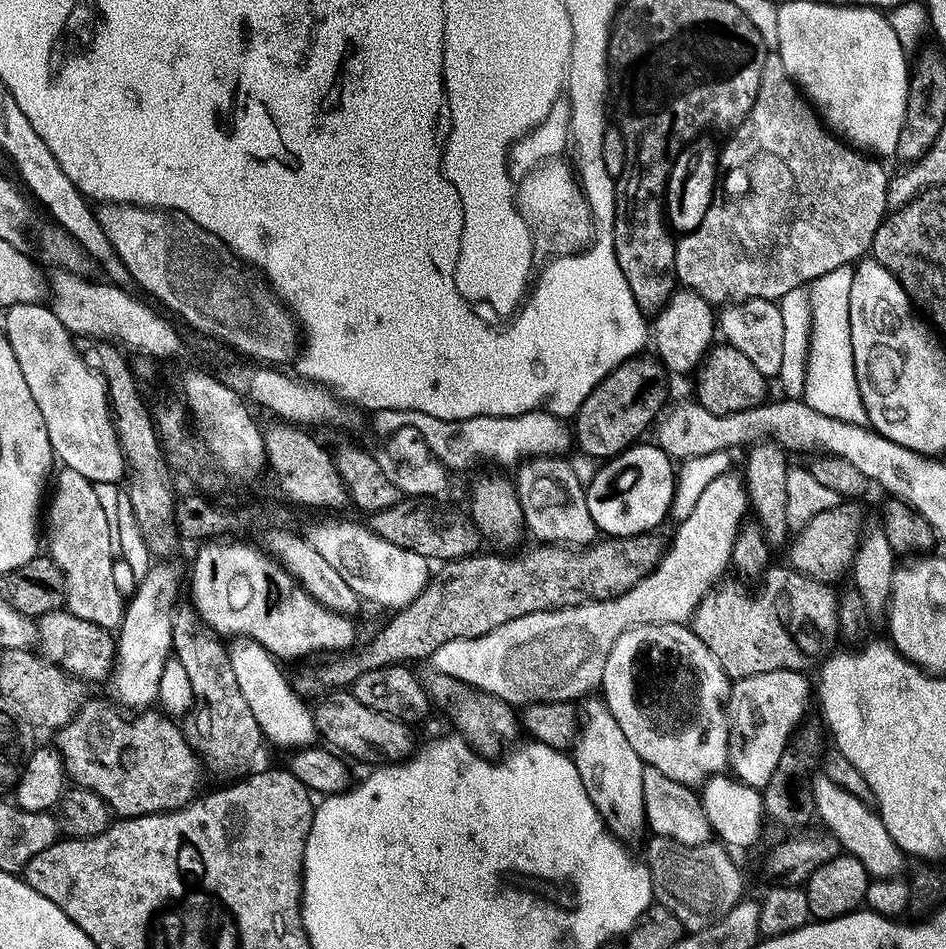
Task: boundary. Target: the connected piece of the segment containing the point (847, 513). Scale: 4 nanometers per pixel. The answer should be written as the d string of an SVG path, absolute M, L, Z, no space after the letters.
M839 506L818 514L804 529L791 537L787 545L787 563L803 576L825 582L837 582L836 580L849 575L861 543L859 514L852 508Z

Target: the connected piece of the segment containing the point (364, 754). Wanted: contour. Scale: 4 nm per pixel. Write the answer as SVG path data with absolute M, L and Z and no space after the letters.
M334 690L325 695L315 705L313 716L317 733L329 747L335 751L358 760L372 761L376 755L386 762L400 762L407 759L415 749L412 736L405 721L390 717L387 711L362 705L351 691Z

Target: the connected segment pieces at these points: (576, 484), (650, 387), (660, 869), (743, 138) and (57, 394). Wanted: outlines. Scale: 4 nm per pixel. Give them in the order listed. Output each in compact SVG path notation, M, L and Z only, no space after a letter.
M559 455L533 456L515 469L516 497L522 506L526 529L539 543L565 542L573 547L595 543L600 531L586 506L586 488L580 476Z
M633 354L628 360L621 362L610 374L598 384L594 391L583 400L582 406L572 418L572 440L575 447L586 456L598 458L597 460L612 459L617 454L624 452L641 439L644 431L651 429L654 420L648 416L640 416L643 408L648 408L648 412L653 418L659 417L665 411L668 400L668 377L664 365L655 355L640 356Z
M657 835L651 839L646 867L652 879L655 903L666 906L666 910L674 913L689 933L702 931L726 918L745 895L740 868L732 861L733 853L723 843L686 846Z
M769 51L766 66L762 66L762 82L758 82L758 98L754 98L754 106L739 126L731 133L725 148L718 152L718 183L712 196L710 210L706 210L706 218L692 232L685 232L676 240L676 273L677 281L685 289L692 289L713 306L724 306L729 302L742 300L771 300L778 302L784 294L808 286L820 275L829 274L838 267L847 264L855 265L871 249L872 239L878 226L889 211L887 200L889 170L883 168L879 159L849 146L841 137L833 134L820 119L815 107L806 99L803 92L797 88L792 75L782 66L779 52Z
M44 302L13 304L3 316L2 330L8 335L8 341L14 350L14 358L18 358L18 366L22 370L22 378L26 378L26 386L30 386L30 394L34 394L38 410L42 410L42 422L50 438L53 457L63 467L76 470L93 484L119 485L126 476L126 461L124 450L116 437L116 428L112 424L108 392L104 389L104 380L101 376L93 368L86 366L72 333L66 326L62 326L60 319Z

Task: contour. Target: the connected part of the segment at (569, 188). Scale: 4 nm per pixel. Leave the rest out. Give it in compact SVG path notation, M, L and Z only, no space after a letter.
M544 160L524 177L519 177L514 192L516 209L532 232L532 247L544 258L575 256L587 249L594 239L594 221L588 197L574 171L564 160Z

